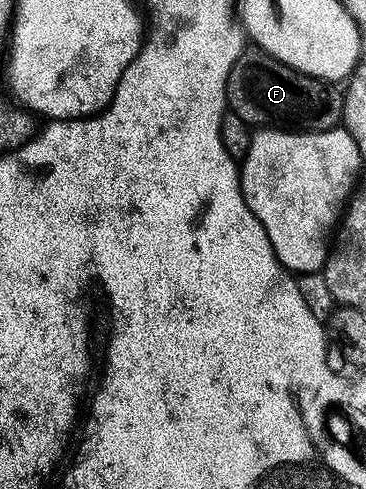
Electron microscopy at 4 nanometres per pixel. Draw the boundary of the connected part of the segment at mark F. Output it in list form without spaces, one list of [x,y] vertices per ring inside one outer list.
[[[258,48],[244,49],[231,66],[227,81],[227,104],[230,113],[241,116],[252,128],[282,128],[284,130],[333,130],[343,120],[343,90],[338,85],[311,78],[300,70],[289,68],[281,60]]]

